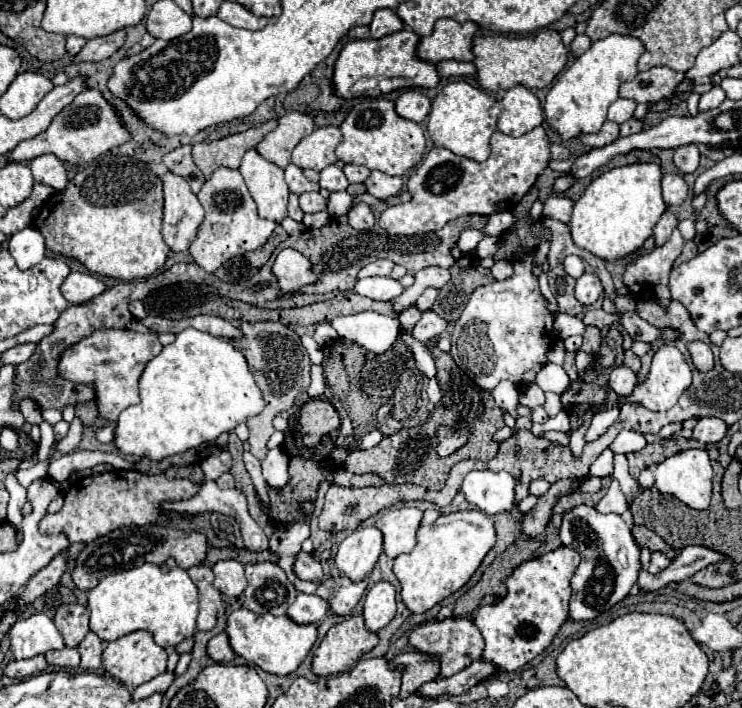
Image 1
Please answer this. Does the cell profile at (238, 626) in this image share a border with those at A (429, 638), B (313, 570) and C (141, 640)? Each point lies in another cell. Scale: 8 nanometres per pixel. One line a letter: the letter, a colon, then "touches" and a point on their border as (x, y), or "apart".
A: apart
B: apart
C: apart

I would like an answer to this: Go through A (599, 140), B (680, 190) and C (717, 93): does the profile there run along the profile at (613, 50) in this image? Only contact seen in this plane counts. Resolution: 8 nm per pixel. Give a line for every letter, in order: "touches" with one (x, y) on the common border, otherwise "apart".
A: touches (593, 132)
B: apart
C: apart

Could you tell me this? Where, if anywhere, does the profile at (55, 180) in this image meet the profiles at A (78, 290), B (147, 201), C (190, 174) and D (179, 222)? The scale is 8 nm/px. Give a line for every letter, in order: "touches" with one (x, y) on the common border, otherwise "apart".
A: apart
B: touches (64, 188)
C: apart
D: apart

